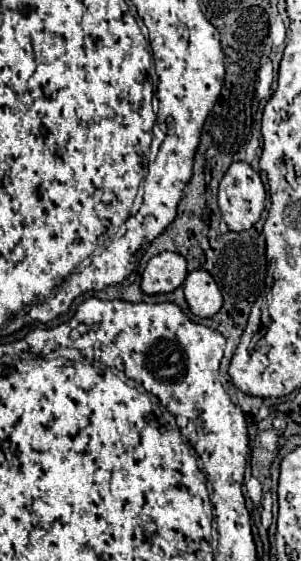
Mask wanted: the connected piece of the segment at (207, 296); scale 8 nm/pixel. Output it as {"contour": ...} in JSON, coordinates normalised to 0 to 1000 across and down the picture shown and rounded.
{"contour":[[[661,478],[661,481],[628,485],[615,496],[615,506],[608,506],[608,517],[615,517],[615,531],[628,538],[628,549],[648,563],[701,567],[708,560],[721,560],[734,553],[741,528],[734,528],[708,492],[688,481]]]}

